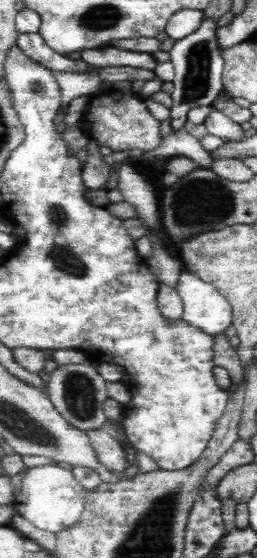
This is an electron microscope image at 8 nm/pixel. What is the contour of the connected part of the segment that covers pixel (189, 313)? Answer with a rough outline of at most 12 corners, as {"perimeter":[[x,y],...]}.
{"perimeter":[[187,271],[184,321],[214,339],[234,321],[224,295]]}

